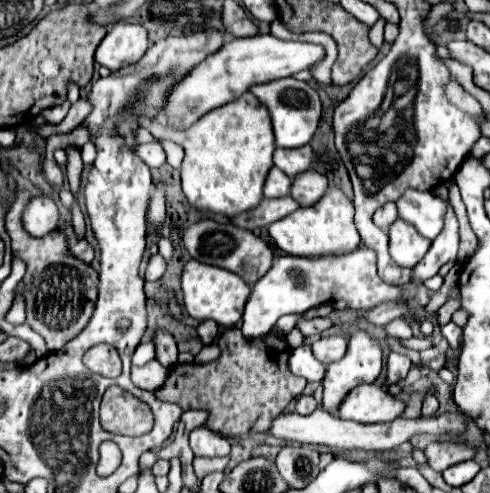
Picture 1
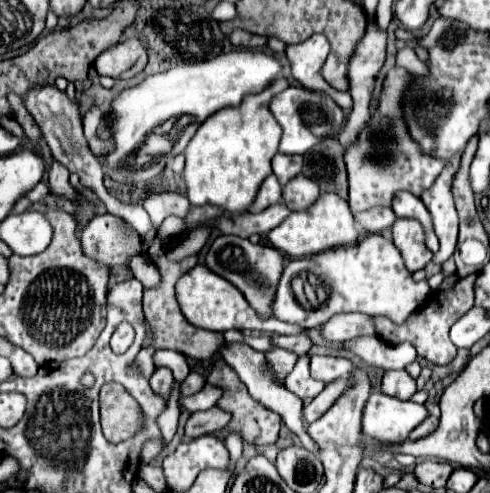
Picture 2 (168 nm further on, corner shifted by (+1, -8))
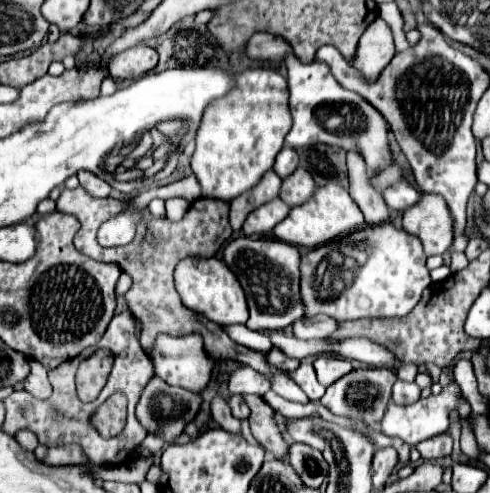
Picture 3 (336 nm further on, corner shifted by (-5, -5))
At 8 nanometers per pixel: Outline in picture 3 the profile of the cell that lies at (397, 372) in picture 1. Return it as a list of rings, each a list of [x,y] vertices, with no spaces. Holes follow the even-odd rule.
[[[397,379],[393,385],[393,401],[399,405],[411,405],[419,399],[419,395],[421,395],[421,389],[415,383],[405,383]]]

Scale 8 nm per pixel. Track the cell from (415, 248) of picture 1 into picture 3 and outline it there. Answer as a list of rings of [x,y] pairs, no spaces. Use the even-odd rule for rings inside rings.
[[[423,193],[419,203],[403,213],[403,229],[421,239],[425,255],[443,255],[453,243],[453,221],[439,195]]]

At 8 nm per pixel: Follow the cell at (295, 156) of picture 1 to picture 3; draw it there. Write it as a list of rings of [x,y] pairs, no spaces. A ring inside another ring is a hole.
[[[283,147],[275,159],[275,165],[273,165],[273,171],[283,179],[287,175],[291,175],[299,165],[299,155],[295,153],[295,149],[291,147]]]

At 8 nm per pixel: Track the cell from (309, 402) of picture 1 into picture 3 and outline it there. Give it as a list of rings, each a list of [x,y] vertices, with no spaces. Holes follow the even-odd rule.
[[[367,367],[367,369],[353,369],[347,377],[329,385],[321,403],[335,415],[343,415],[349,419],[357,419],[365,425],[377,425],[383,419],[387,409],[387,401],[391,401],[391,387],[397,381],[397,373],[387,367]]]

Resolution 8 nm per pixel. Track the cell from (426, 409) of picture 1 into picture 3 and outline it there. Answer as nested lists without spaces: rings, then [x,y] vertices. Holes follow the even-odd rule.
[[[443,433],[443,435],[437,435],[433,439],[427,439],[427,441],[419,443],[417,451],[421,453],[421,457],[425,461],[429,461],[429,459],[441,459],[441,457],[447,457],[451,453],[451,445],[453,445],[451,435]]]

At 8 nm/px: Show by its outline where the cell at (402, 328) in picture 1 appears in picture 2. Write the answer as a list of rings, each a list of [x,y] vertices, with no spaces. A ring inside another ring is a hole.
[[[373,234],[351,248],[337,248],[317,256],[289,260],[273,298],[273,316],[301,324],[303,328],[321,326],[339,312],[377,314],[395,324],[403,324],[429,294],[431,288],[425,280],[413,282],[395,244],[381,234]]]

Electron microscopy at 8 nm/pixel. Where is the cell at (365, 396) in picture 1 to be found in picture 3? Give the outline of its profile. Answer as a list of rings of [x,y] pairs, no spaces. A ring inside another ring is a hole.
[[[455,381],[445,385],[439,395],[431,395],[427,399],[419,399],[415,405],[403,407],[403,405],[389,403],[387,413],[385,413],[383,421],[381,421],[381,431],[385,435],[393,435],[393,437],[403,439],[409,445],[417,445],[417,443],[425,441],[425,439],[431,439],[431,437],[435,437],[439,433],[447,433],[449,431],[449,411],[451,409],[457,409],[463,419],[469,417],[469,413],[471,413],[471,405],[463,397],[463,393],[461,393],[461,389],[459,389],[459,385]]]

